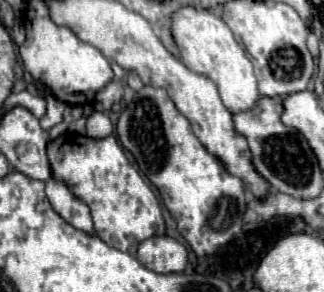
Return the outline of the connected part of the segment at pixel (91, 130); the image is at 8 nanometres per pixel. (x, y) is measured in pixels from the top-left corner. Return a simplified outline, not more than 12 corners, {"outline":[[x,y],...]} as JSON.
{"outline":[[92,112],[86,120],[90,138],[106,138],[114,132],[104,112]]}

